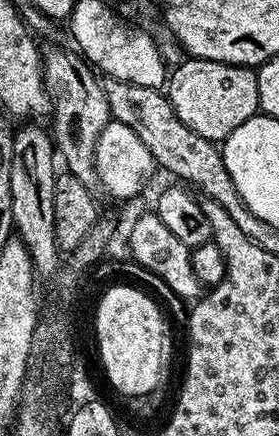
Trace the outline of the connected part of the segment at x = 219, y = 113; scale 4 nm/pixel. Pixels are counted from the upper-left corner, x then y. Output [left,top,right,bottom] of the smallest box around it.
[166,57,260,143]

